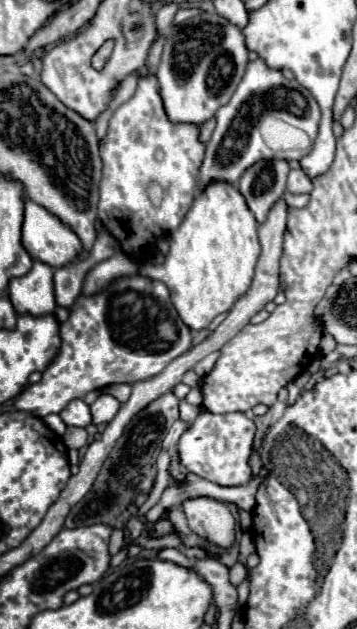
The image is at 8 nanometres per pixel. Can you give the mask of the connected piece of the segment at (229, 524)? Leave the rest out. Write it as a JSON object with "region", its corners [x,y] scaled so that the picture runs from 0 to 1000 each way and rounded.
{"region":[[[546,793],[518,797],[513,812],[541,847],[591,866],[647,873],[658,863],[658,822],[630,800],[597,793]]]}

